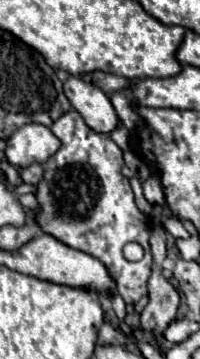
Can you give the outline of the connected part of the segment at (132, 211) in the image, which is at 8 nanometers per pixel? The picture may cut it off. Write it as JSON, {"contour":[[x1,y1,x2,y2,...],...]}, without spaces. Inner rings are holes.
{"contour":[[74,109,54,121,50,129,62,141,62,147,44,163,44,175,36,185,36,223,46,235,100,259,114,277,118,295,126,303,136,303,148,293,146,283,152,265,148,239,152,223,150,217,136,207,130,183,122,175,124,155,108,135,92,133],[130,241,144,247,144,259,138,263,128,261,122,253]]}

